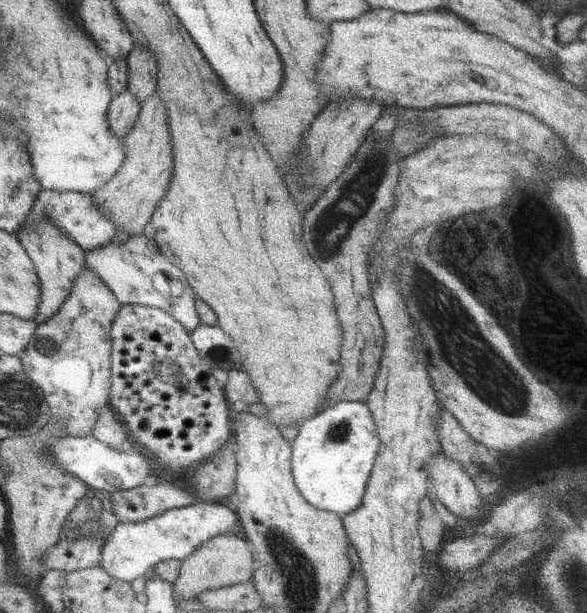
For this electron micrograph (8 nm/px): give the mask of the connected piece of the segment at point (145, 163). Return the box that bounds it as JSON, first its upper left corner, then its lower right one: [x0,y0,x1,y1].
[90,93,174,238]

